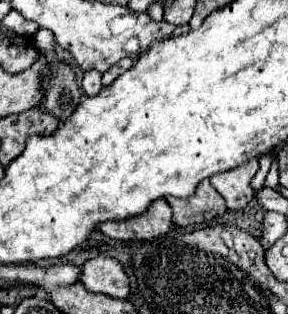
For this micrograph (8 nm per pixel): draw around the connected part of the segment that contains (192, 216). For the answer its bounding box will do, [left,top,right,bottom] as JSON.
[167,179,227,227]

